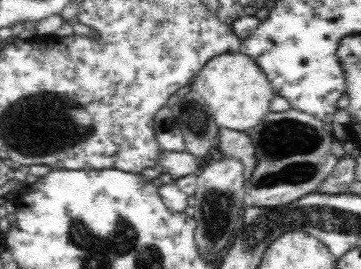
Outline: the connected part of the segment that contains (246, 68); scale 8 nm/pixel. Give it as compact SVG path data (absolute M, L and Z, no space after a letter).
M232 52L210 58L204 68L194 77L192 89L206 101L209 113L219 128L247 132L264 120L275 97L265 73L256 61L244 53Z

